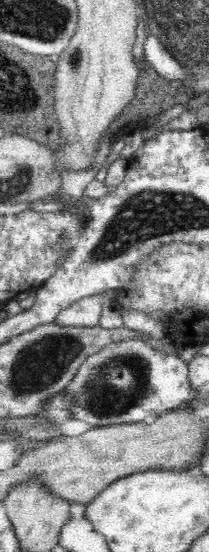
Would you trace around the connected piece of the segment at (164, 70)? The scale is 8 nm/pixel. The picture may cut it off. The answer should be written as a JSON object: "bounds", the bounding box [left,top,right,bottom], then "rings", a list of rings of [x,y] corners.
{"bounds":[144,30,187,82],"rings":[[[147,30],[144,38],[145,59],[156,70],[163,82],[170,80],[182,80],[187,77],[185,70],[176,62],[176,59],[166,50],[160,39]]]}

